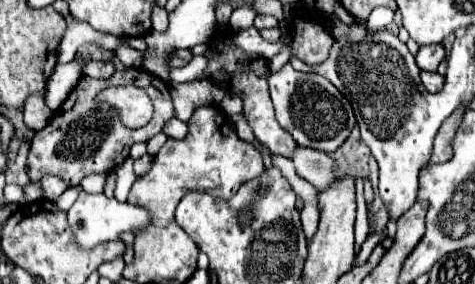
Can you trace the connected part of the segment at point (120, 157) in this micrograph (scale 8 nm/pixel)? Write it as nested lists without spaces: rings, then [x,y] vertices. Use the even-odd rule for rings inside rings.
[[[139,68],[115,72],[109,80],[97,80],[97,78],[85,76],[77,84],[77,88],[69,94],[69,98],[55,110],[47,128],[39,130],[33,136],[31,152],[27,158],[27,174],[29,178],[57,176],[69,186],[77,186],[89,174],[105,174],[105,172],[115,170],[129,156],[129,148],[135,142],[147,142],[151,136],[161,132],[163,124],[169,118],[173,118],[173,104],[171,104],[167,82],[147,72],[141,72]],[[119,84],[139,84],[139,88],[143,88],[149,94],[155,106],[155,112],[153,112],[151,122],[145,128],[129,130],[119,122],[117,112],[113,108],[109,108],[107,104],[93,102],[97,92],[105,90],[107,86],[119,86]]]

